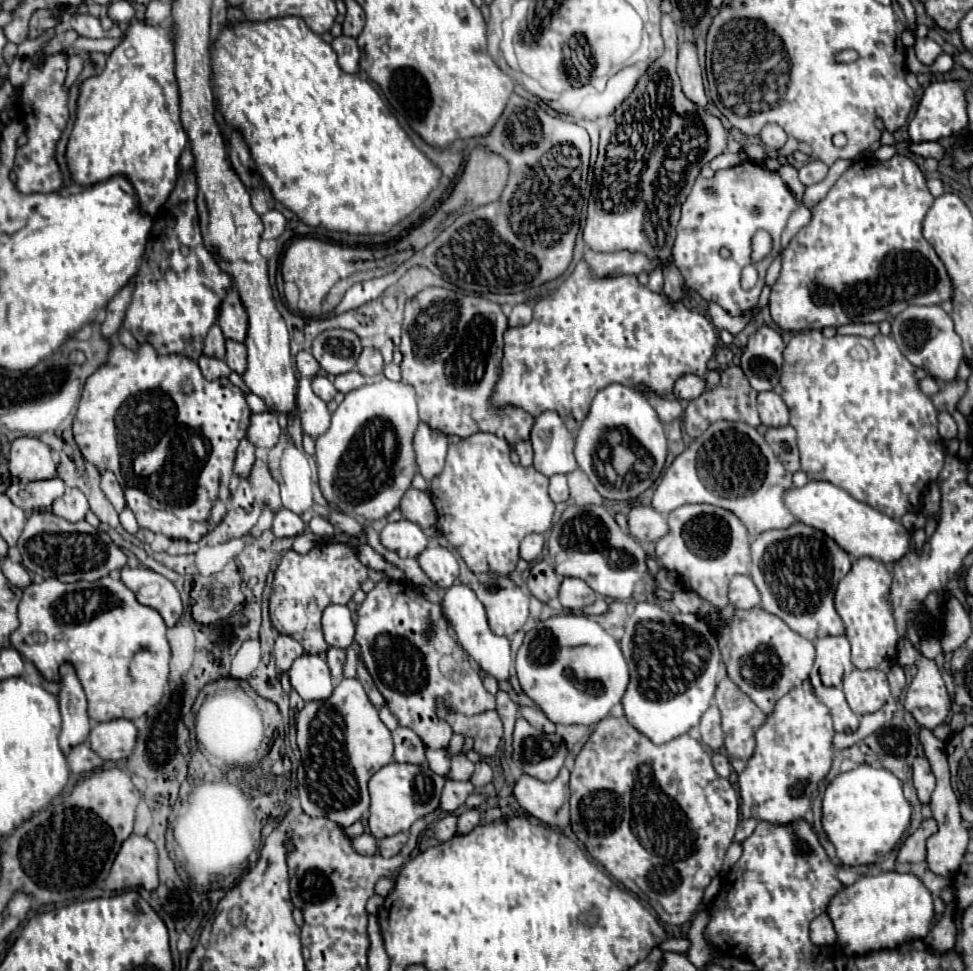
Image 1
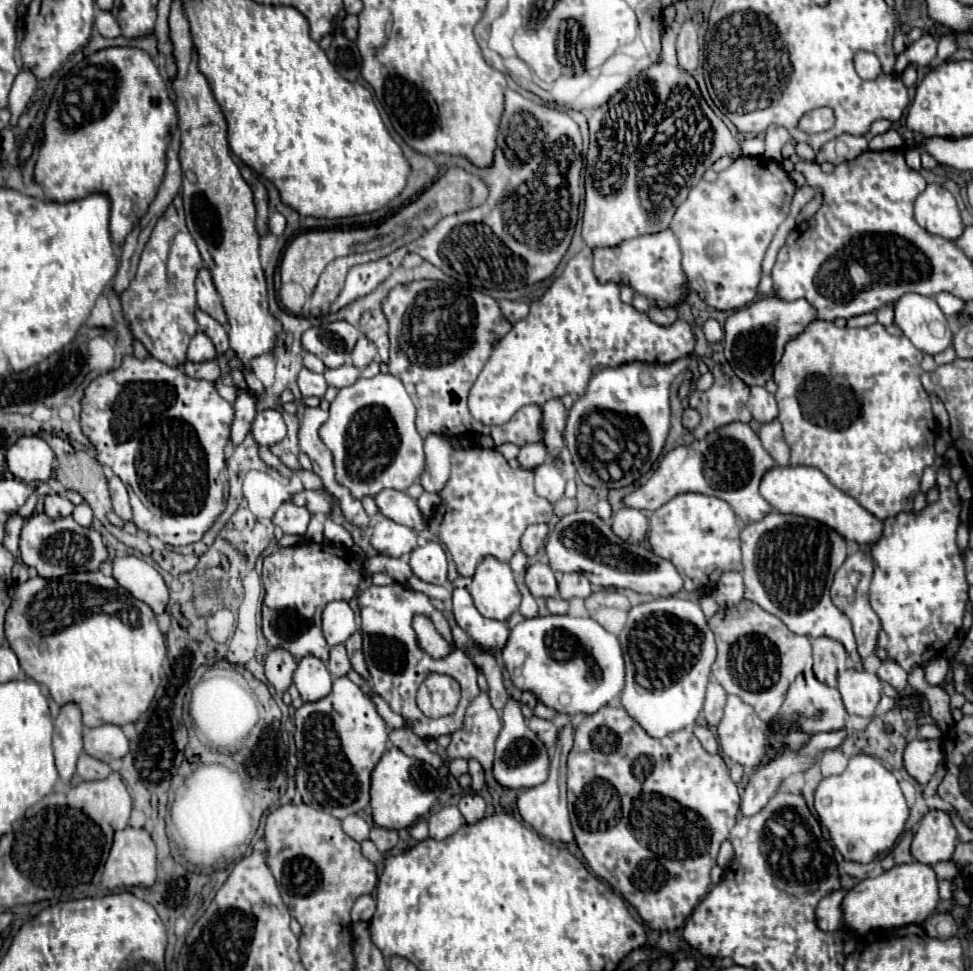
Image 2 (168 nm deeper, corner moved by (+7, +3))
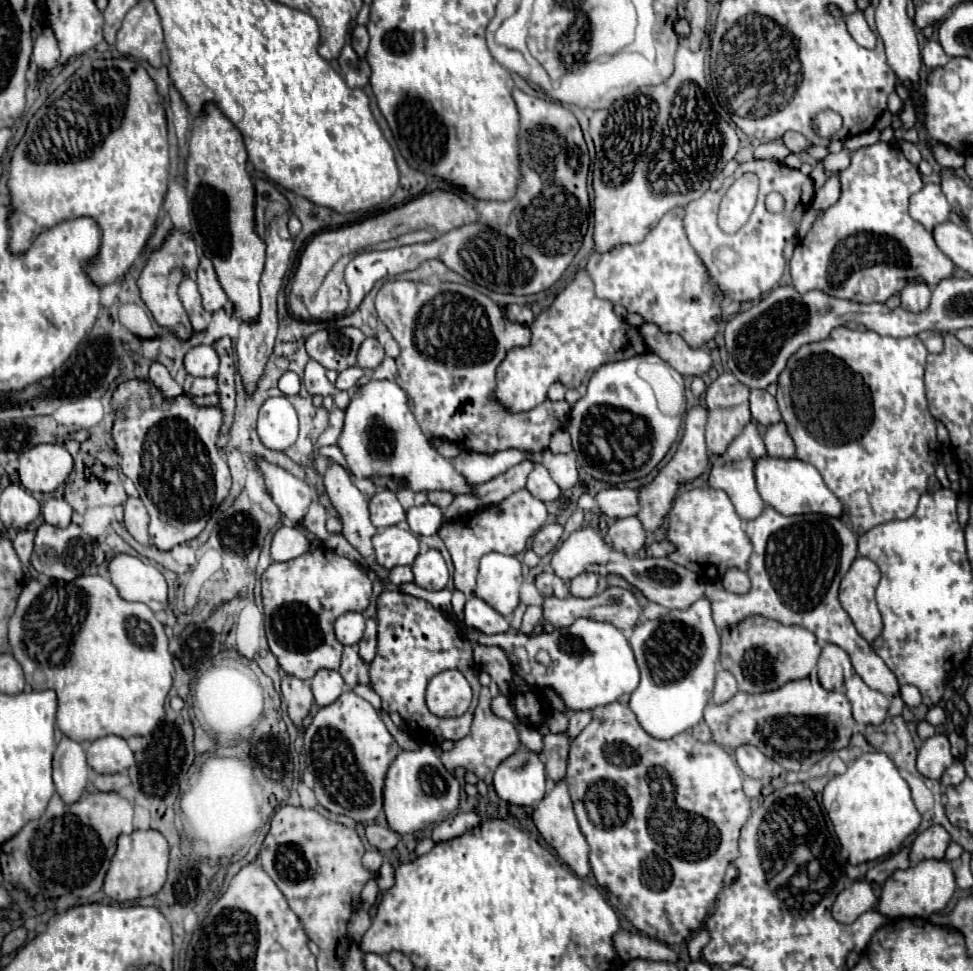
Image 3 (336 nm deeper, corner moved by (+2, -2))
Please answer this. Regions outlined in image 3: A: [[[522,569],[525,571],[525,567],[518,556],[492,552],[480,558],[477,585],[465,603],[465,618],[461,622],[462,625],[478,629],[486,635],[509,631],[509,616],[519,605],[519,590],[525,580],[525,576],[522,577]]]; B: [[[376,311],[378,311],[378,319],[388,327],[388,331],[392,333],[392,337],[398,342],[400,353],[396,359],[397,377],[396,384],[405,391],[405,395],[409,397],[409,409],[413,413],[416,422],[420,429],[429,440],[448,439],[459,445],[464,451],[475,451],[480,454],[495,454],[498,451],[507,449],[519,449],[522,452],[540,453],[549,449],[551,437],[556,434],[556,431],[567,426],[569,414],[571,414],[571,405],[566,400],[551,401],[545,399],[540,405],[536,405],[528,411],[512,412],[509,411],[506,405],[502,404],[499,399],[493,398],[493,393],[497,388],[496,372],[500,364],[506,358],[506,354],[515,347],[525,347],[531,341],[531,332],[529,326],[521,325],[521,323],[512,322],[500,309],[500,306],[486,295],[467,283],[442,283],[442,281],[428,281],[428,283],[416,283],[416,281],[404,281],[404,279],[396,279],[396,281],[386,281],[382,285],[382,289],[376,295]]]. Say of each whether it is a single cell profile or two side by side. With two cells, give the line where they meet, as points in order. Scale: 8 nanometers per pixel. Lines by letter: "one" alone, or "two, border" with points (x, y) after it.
A: two, border (472, 594), (483, 598), (508, 618)
B: one

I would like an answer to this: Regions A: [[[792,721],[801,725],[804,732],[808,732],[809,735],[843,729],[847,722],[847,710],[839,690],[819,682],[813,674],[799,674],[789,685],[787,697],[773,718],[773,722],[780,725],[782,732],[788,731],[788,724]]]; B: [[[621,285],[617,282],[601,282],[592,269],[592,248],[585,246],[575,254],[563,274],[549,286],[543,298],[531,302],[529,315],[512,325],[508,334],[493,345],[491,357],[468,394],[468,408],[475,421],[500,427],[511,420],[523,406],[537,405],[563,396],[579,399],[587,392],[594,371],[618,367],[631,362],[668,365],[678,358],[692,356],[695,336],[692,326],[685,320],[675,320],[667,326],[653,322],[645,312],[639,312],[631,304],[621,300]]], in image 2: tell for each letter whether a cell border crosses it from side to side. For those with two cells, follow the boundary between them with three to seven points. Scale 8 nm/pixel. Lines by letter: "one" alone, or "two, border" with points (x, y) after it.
A: one
B: one

